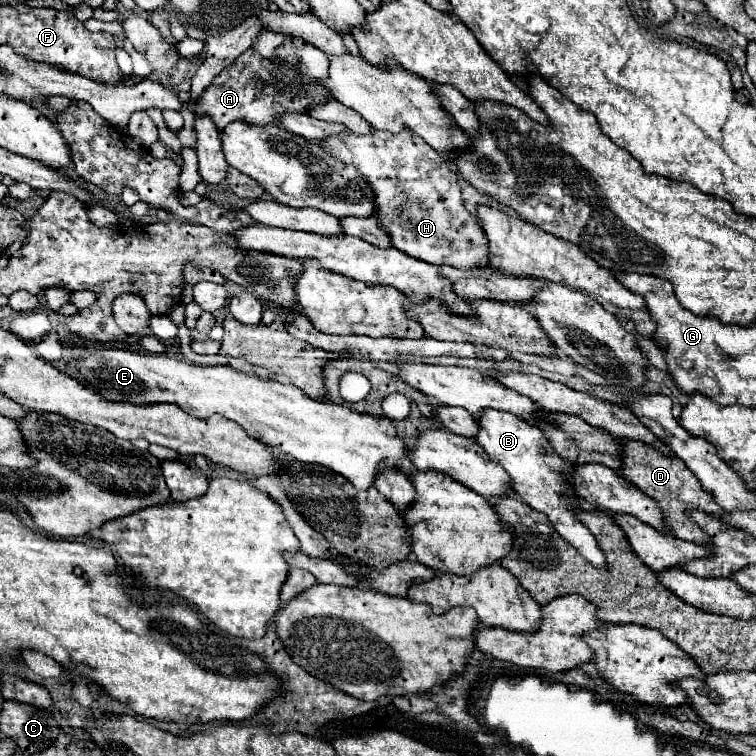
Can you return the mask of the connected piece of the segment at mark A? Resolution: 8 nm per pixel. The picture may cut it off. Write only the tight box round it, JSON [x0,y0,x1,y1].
[193,38,331,130]

